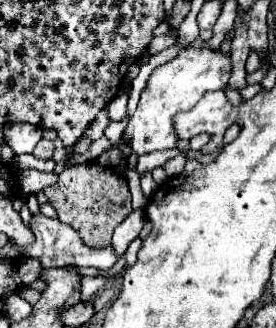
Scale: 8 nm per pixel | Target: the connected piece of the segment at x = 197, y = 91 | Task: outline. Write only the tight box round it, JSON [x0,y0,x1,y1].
[125,46,231,156]

